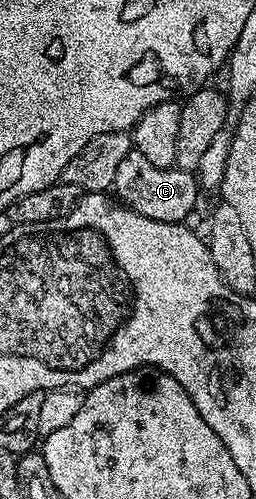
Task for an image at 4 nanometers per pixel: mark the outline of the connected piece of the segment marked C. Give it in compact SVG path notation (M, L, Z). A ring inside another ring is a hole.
M132 150L121 161L115 178L114 194L118 202L130 211L141 213L141 217L149 217L153 221L165 221L166 223L183 223L191 215L195 202L201 196L199 180L192 172L182 171L177 166L158 167L153 165L141 153Z

